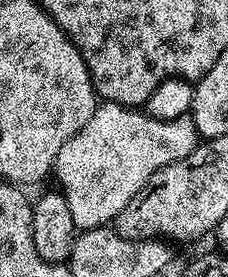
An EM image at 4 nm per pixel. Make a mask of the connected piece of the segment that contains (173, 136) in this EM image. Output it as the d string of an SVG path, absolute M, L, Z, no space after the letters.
M102 102L91 121L87 121L87 125L83 125L83 129L72 135L63 149L59 149L52 174L57 175L56 186L65 196L67 209L71 209L75 225L81 231L89 231L93 227L112 224L121 210L150 186L153 175L159 173L159 169L186 159L198 143L199 136L189 115L180 115L171 121L159 121L146 115L144 110Z

